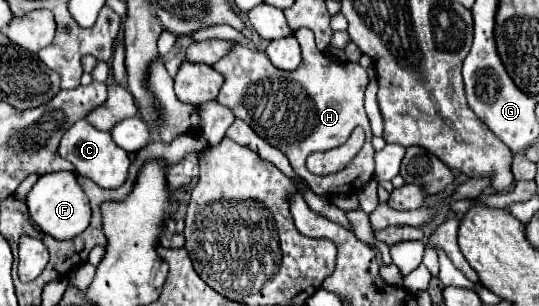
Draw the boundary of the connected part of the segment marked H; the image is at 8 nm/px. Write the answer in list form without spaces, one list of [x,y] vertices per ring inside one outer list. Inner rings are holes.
[[[301,28],[293,36],[301,46],[303,60],[301,66],[291,72],[275,68],[265,52],[247,46],[235,46],[225,58],[221,58],[213,66],[225,78],[217,102],[227,106],[235,118],[247,122],[259,138],[281,150],[291,162],[295,174],[299,174],[315,194],[355,194],[373,178],[375,172],[375,150],[371,146],[373,134],[363,108],[363,94],[369,82],[367,72],[357,62],[333,62],[325,52],[317,50],[309,28]],[[357,126],[365,130],[365,144],[345,170],[329,176],[315,176],[305,168],[309,154],[341,146]]]

